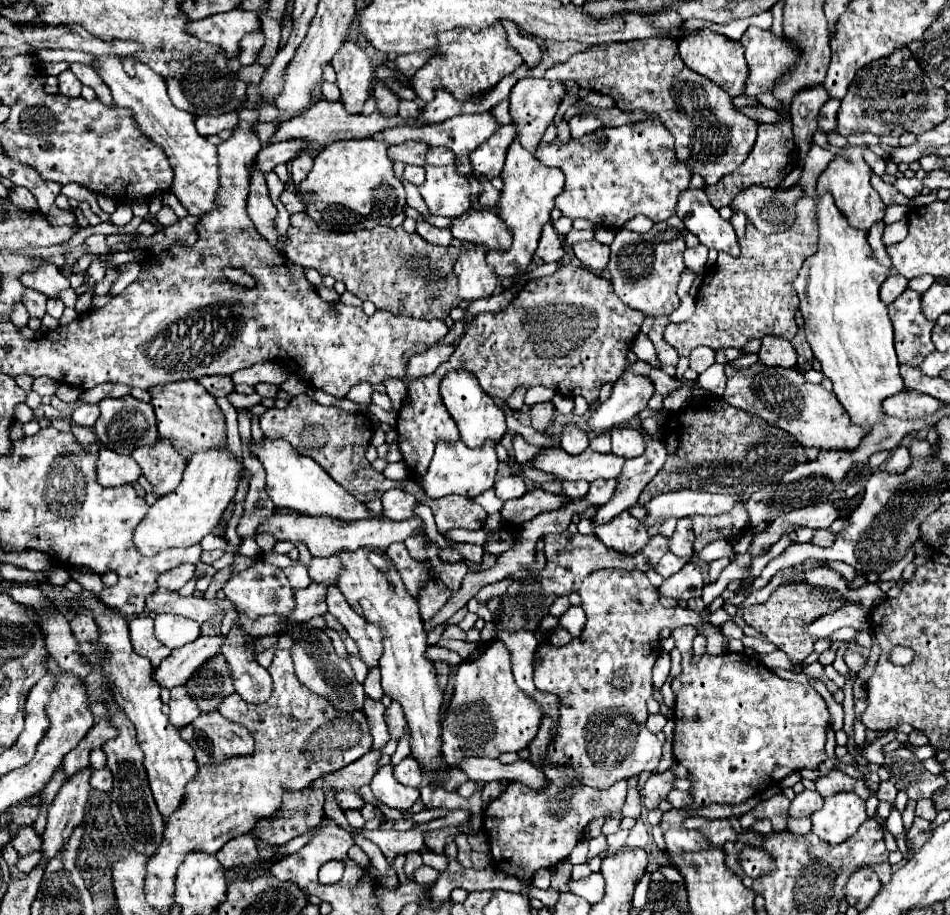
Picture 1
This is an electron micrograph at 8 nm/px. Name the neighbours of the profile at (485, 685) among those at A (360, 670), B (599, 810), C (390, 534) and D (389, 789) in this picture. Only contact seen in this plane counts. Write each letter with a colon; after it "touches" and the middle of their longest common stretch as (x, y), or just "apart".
A: apart
B: touches (540, 720)
C: apart
D: apart

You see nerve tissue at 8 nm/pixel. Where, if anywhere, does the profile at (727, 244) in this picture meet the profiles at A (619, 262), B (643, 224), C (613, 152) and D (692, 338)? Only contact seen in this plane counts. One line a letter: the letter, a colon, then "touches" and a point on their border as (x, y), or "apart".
A: touches (681, 221)
B: apart
C: touches (677, 200)
D: touches (730, 254)

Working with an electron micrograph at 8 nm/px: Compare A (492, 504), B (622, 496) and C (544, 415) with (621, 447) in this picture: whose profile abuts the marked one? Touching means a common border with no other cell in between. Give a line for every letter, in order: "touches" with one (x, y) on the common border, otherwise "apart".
A: apart
B: touches (640, 454)
C: apart

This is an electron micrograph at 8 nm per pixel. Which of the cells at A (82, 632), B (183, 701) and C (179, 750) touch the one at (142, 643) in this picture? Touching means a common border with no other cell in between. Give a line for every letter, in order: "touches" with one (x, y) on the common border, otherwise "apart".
A: apart
B: apart
C: touches (135, 650)

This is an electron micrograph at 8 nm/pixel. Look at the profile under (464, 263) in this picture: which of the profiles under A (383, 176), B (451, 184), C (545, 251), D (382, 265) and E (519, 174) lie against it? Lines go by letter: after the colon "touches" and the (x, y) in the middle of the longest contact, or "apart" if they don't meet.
A: apart
B: apart
C: apart
D: touches (456, 276)
E: touches (490, 266)

